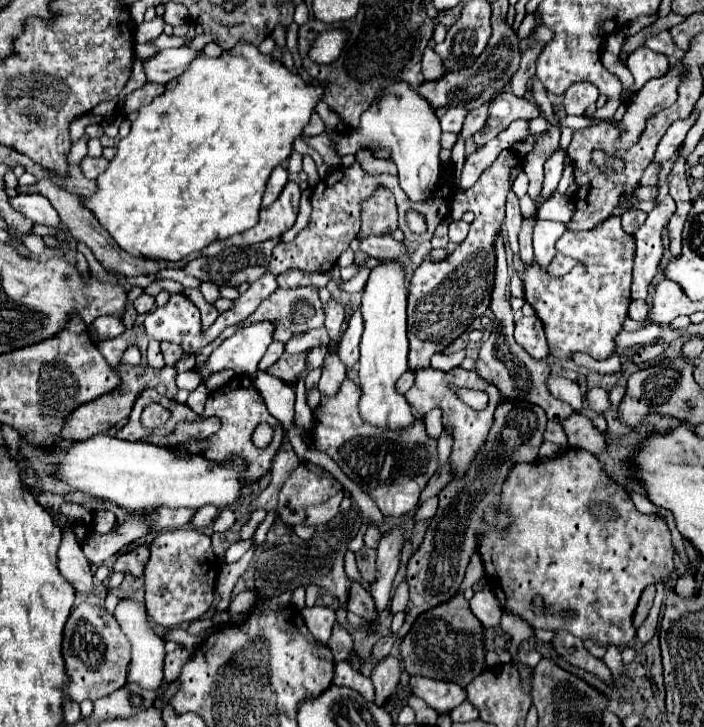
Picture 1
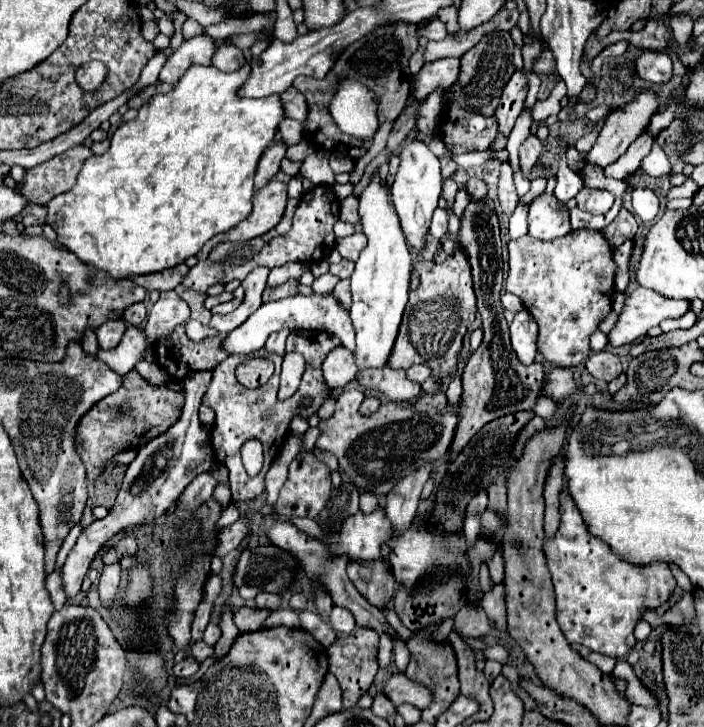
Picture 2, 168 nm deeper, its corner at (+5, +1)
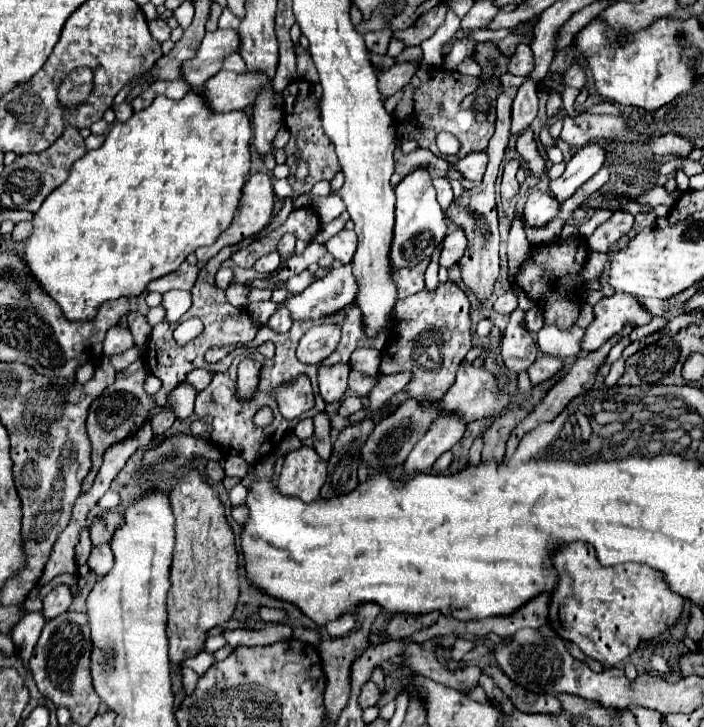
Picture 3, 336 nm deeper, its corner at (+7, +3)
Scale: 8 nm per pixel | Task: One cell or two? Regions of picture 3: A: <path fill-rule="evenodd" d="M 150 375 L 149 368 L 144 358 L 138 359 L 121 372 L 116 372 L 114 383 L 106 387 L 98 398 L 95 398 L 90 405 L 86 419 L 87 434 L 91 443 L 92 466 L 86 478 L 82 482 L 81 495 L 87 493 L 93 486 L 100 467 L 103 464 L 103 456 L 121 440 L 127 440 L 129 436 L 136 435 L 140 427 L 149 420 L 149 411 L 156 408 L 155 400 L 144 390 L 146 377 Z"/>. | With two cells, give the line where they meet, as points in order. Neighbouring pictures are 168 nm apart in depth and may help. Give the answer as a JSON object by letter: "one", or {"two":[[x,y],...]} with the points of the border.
{"A":"one"}

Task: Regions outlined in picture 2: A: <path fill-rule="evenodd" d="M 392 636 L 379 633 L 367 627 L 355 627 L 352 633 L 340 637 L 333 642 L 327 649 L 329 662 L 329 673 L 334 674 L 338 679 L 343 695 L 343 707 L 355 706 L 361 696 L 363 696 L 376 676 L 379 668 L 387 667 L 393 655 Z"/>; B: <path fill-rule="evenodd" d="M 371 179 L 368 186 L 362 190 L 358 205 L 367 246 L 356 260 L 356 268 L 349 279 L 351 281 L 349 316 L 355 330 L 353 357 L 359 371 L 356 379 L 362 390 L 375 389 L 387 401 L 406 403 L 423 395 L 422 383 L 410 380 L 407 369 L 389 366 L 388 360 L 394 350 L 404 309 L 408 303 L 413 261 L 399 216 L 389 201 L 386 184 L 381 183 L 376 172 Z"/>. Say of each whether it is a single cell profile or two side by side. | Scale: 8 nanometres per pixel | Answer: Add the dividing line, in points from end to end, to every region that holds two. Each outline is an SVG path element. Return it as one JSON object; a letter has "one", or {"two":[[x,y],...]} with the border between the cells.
{"A":{"two":[[379,633],[378,649],[376,652],[379,667]]},"B":{"two":[[387,365],[373,368],[359,371]]}}

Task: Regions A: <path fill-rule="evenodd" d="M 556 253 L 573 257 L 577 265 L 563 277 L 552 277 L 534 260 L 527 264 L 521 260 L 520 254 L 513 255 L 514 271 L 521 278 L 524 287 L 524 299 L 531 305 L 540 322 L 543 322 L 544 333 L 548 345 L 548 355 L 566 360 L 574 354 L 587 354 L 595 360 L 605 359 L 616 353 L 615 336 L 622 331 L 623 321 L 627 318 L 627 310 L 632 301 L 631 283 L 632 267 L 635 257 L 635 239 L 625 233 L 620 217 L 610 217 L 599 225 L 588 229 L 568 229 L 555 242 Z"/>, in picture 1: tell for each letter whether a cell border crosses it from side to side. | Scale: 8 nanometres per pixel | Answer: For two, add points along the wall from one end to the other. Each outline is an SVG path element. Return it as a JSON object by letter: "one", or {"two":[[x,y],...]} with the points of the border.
{"A":"one"}

